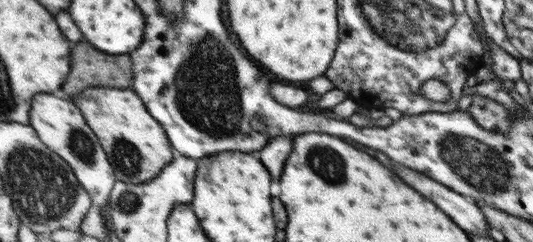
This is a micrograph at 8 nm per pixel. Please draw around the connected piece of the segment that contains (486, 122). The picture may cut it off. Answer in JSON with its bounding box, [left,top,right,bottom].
[468,94,514,132]

